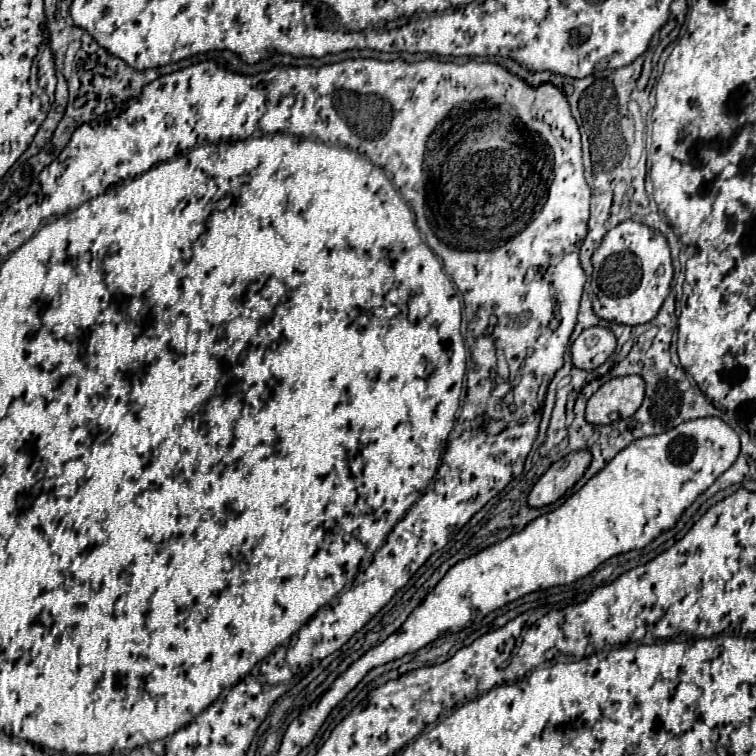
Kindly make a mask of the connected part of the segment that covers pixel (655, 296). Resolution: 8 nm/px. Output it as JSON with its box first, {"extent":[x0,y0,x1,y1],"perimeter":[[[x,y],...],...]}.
{"extent":[592,221,674,325],"perimeter":[[[624,221],[604,237],[592,263],[592,305],[598,317],[610,323],[642,325],[658,315],[670,293],[670,281],[674,275],[668,241],[660,231],[636,221]]]}

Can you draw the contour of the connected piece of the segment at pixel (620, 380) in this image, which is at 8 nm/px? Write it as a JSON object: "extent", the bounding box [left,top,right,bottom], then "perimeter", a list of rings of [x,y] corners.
{"extent":[586,375,644,425],"perimeter":[[[640,375],[614,377],[606,381],[586,405],[586,421],[610,425],[632,417],[644,401],[644,379]]]}

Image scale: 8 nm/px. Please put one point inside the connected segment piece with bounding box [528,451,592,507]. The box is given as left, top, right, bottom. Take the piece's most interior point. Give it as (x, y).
(564, 474)

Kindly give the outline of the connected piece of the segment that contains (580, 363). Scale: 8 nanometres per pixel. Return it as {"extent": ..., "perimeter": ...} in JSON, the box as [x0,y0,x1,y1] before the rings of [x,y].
{"extent":[572,327,616,371],"perimeter":[[[590,327],[580,333],[572,345],[572,363],[578,369],[592,371],[600,367],[616,349],[616,337],[606,327]]]}

